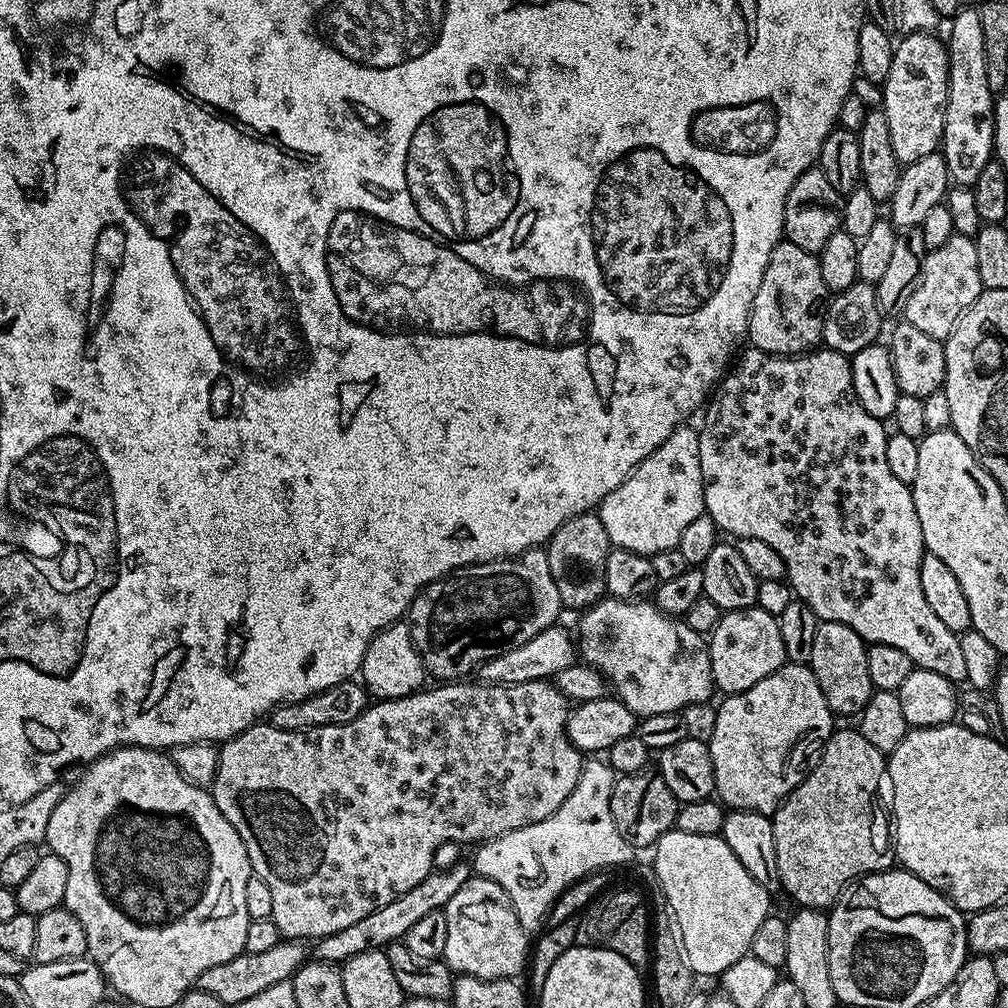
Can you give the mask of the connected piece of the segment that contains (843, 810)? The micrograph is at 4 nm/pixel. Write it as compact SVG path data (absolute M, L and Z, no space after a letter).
M844 728L833 731L832 737L824 741L824 751L821 752L819 760L815 766L808 772L807 778L803 780L798 787L787 796L776 809L772 816L772 825L774 826L774 850L778 858L778 874L780 875L780 888L788 891L800 908L819 908L821 910L831 909L832 905L840 898L841 892L845 887L857 880L861 876L869 876L871 872L886 872L893 867L894 864L894 837L890 831L890 820L882 809L876 805L876 791L879 790L880 784L882 788L882 777L886 772L886 756L885 753L874 750L874 746L870 746L870 742L866 742L866 738L862 738L862 734L855 728Z

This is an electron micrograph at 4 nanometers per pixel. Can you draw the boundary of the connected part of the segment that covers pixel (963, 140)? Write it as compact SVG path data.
M979 7L962 8L951 20L952 25L948 28L948 36L946 35L948 101L939 151L946 158L949 181L961 188L971 188L978 182L986 162L993 160L996 151L996 96L990 90L990 81L986 78L986 42L982 39Z

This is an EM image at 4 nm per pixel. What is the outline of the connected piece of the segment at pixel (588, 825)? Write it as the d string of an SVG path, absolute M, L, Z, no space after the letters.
M585 759L578 786L574 786L570 798L566 798L566 802L562 802L562 806L558 806L558 810L554 810L550 818L542 818L542 822L534 822L530 826L510 830L493 840L485 840L473 851L477 852L470 858L471 871L502 886L502 890L510 898L514 914L518 914L518 922L524 932L539 933L545 927L548 912L555 901L577 880L608 870L611 864L624 864L634 856L634 850L628 845L626 838L618 834L618 826L614 826L614 818L610 814L610 794L617 779L617 773L603 759Z

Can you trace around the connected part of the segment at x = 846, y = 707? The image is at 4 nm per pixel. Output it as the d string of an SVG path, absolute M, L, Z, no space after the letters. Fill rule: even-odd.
M829 620L817 623L814 634L814 650L810 650L810 667L814 678L818 678L818 686L822 686L822 694L826 694L826 702L837 717L855 717L870 702L873 694L870 682L870 669L866 667L866 650L868 644L850 626L842 626L842 622Z

